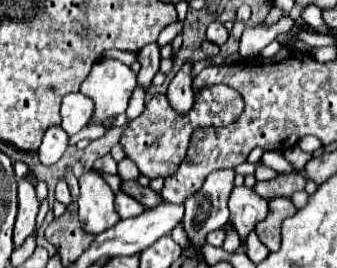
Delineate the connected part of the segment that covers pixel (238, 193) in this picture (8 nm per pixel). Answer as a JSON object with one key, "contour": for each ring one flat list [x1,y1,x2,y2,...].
{"contour":[[236,186,230,192,228,198,230,208,230,222,236,226,242,240,246,240,248,232,254,230,254,226,266,218,268,214,268,200,258,196,254,188,248,186]]}

